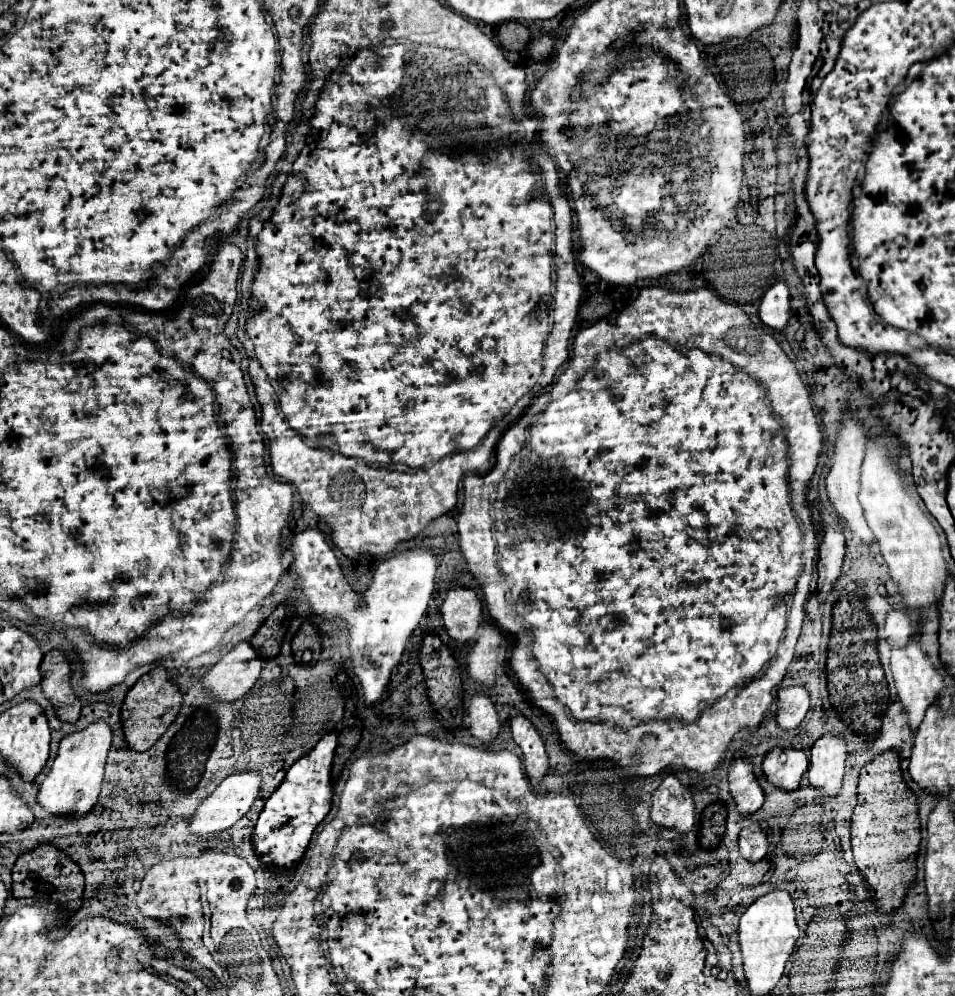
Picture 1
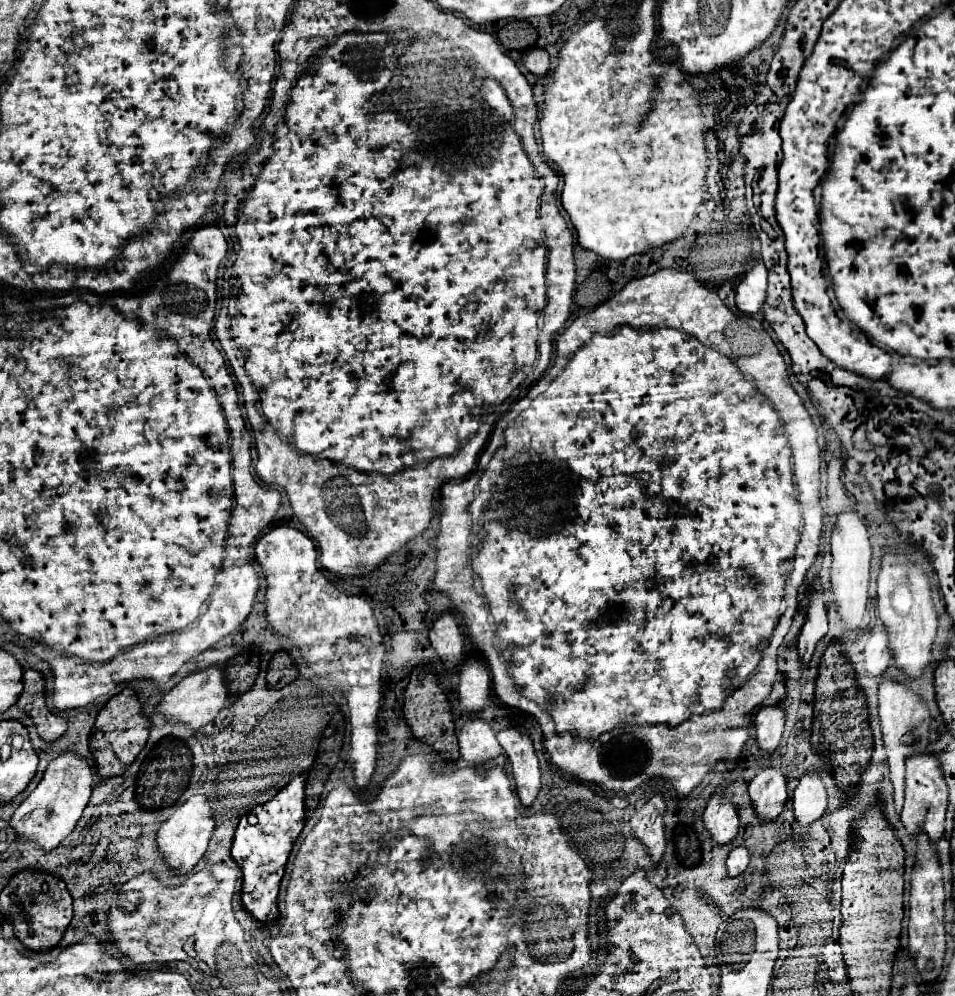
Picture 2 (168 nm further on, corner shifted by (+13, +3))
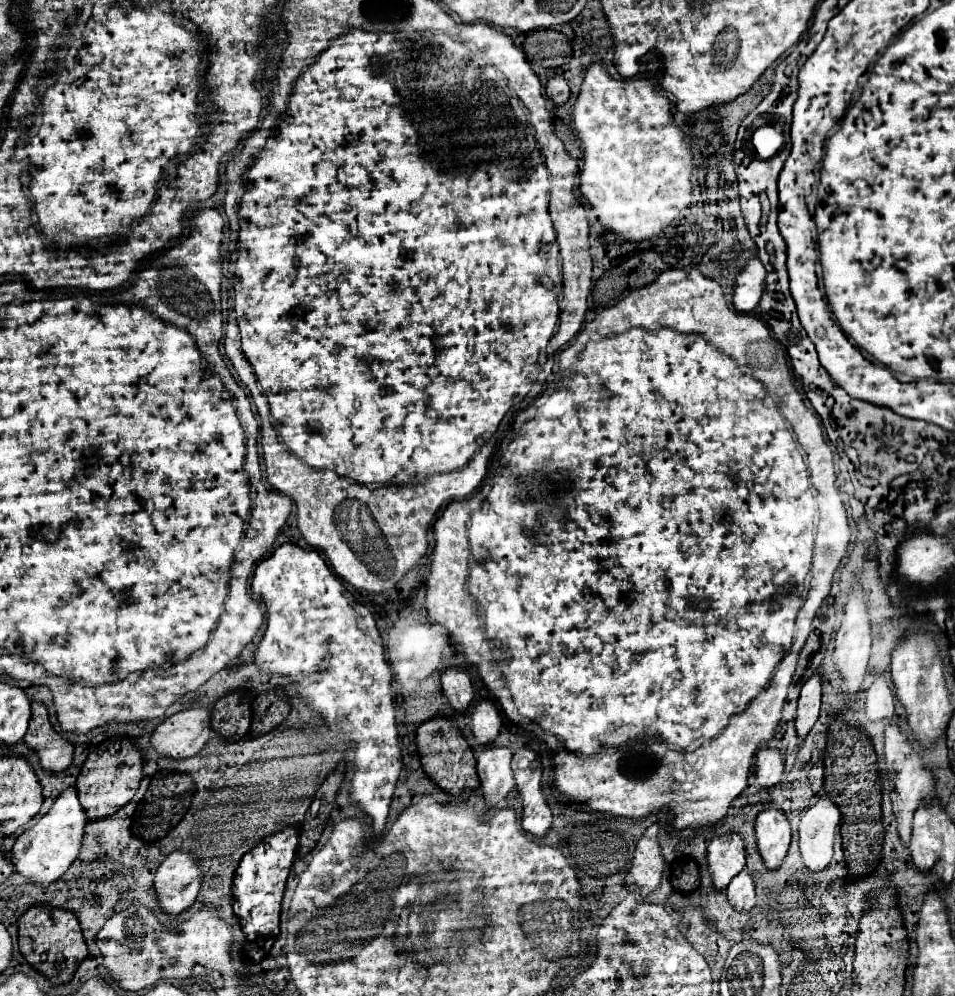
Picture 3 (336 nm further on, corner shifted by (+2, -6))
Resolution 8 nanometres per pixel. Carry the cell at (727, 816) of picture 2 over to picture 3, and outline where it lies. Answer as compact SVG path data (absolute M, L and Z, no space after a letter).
M738 833L718 837L708 845L708 869L714 891L724 891L728 883L744 869L744 865L746 851Z

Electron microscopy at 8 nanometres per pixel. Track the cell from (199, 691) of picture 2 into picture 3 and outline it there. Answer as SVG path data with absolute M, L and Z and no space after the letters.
M192 707L160 723L150 743L160 757L186 759L194 757L204 747L210 733L210 709Z

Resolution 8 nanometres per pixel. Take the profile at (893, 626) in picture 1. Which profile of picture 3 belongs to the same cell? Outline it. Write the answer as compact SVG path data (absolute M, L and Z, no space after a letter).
M882 673L864 693L864 711L870 721L888 721L894 717L894 693L888 683L888 673Z

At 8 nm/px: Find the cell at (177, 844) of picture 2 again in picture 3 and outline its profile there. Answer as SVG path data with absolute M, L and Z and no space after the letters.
M172 851L158 867L154 891L158 905L168 915L180 915L196 901L202 873L198 863L184 851Z

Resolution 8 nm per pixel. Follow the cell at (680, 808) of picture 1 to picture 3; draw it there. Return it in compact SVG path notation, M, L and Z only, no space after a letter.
M652 825L638 841L638 847L634 851L634 859L624 877L624 883L638 885L640 895L646 897L658 887L662 869L664 869L664 859L660 855L660 845L658 845L658 825Z

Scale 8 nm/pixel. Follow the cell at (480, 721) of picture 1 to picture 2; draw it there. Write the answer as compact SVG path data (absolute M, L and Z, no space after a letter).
M481 718L467 720L457 738L459 738L461 756L471 764L481 764L503 754L503 748L499 746L495 732Z

